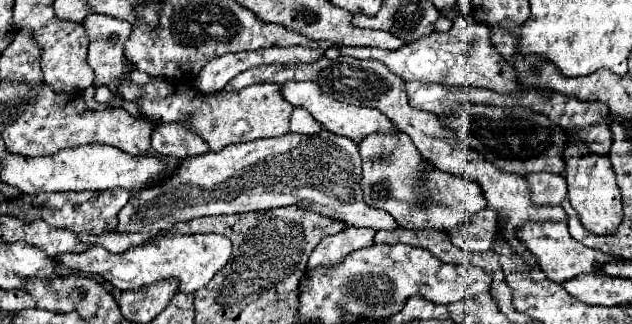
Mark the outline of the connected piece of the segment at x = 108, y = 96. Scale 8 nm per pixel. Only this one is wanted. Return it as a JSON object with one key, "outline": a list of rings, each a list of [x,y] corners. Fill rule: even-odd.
{"outline":[[[95,87],[95,99],[99,101],[99,103],[105,103],[107,105],[107,109],[111,111],[111,109],[115,109],[113,105],[111,105],[111,101],[115,99],[115,93],[111,91],[111,89],[105,89],[105,87]]]}

